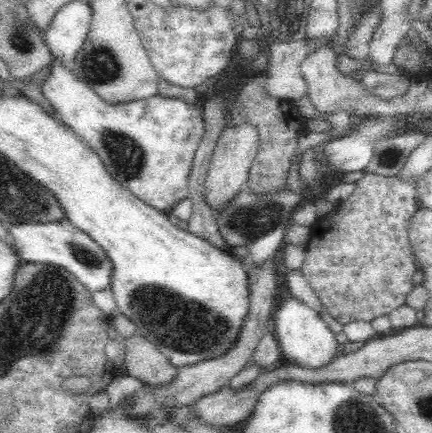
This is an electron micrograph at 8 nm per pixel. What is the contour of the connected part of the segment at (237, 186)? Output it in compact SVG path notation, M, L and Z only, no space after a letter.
M227 120L225 126L212 152L204 185L204 198L216 217L219 209L245 188L251 165L260 149L259 130L250 122L234 125Z

